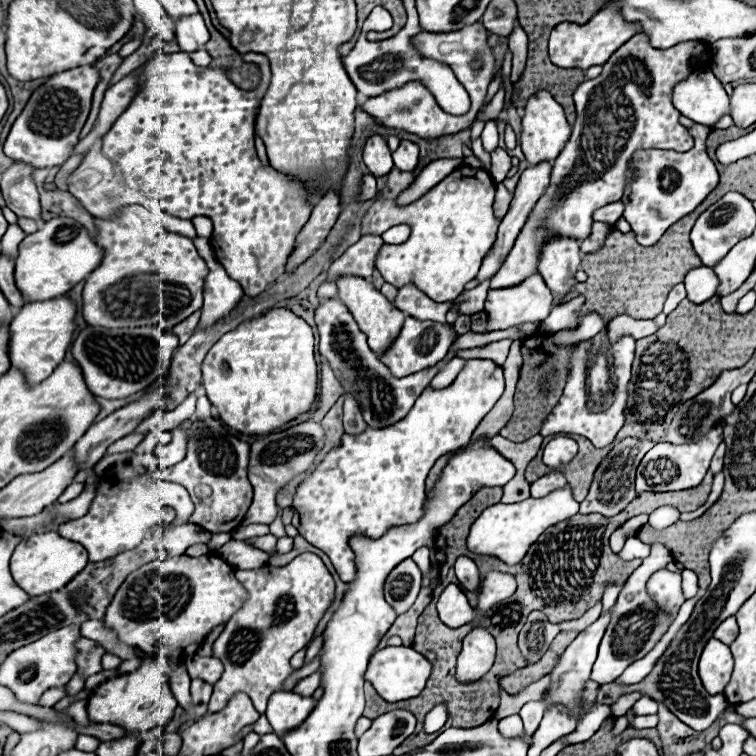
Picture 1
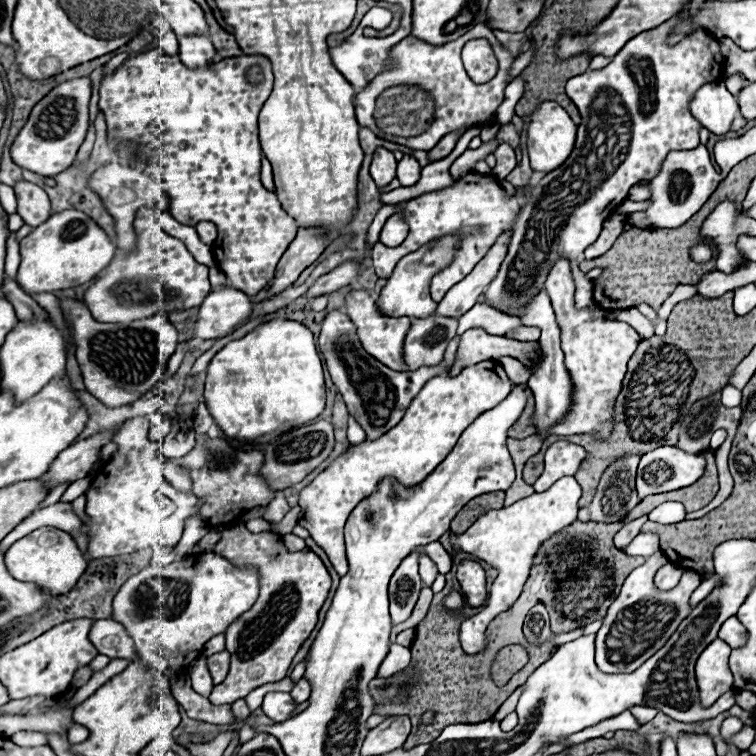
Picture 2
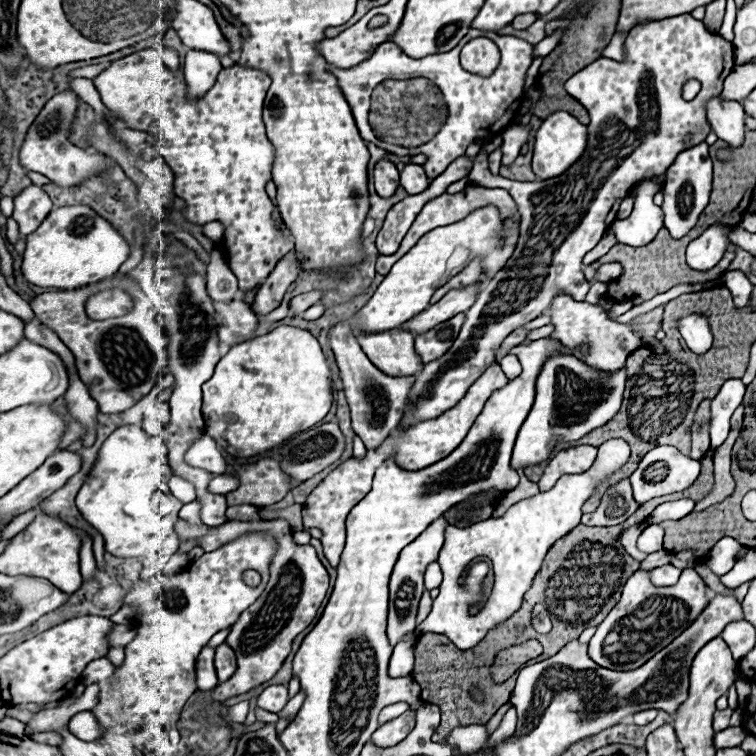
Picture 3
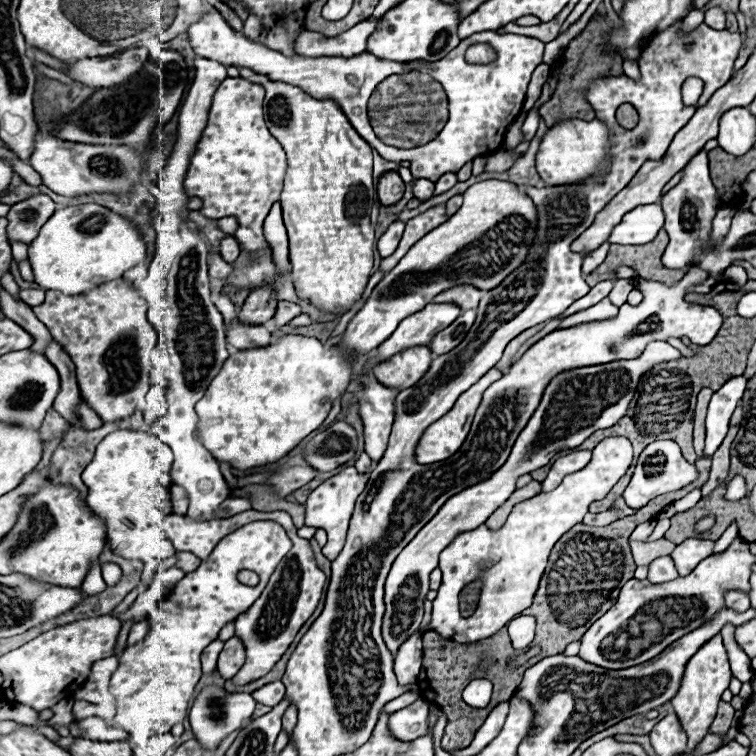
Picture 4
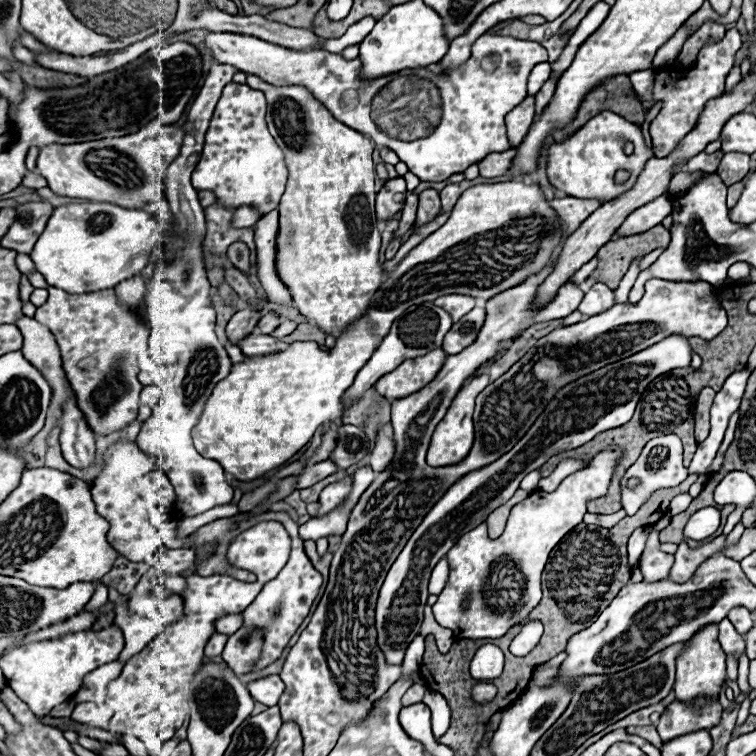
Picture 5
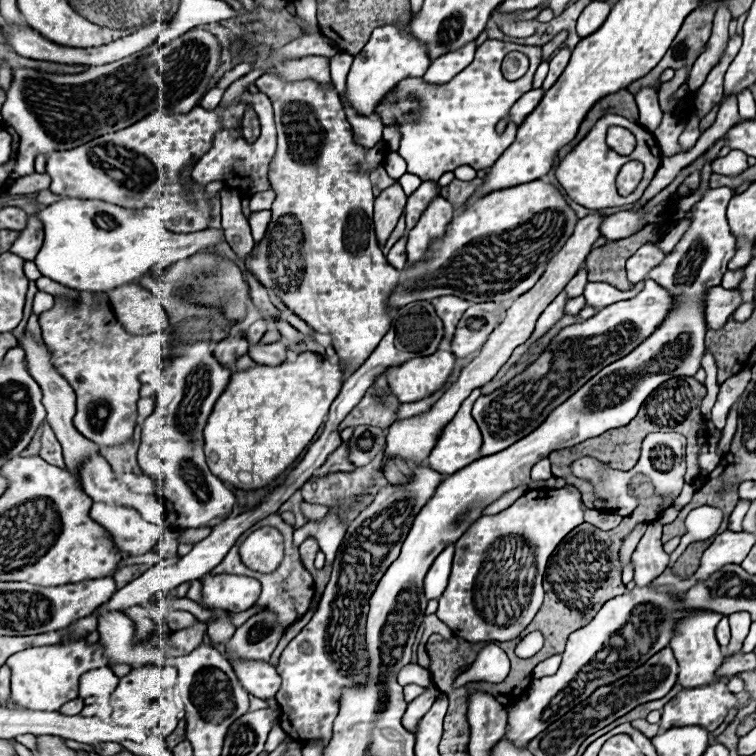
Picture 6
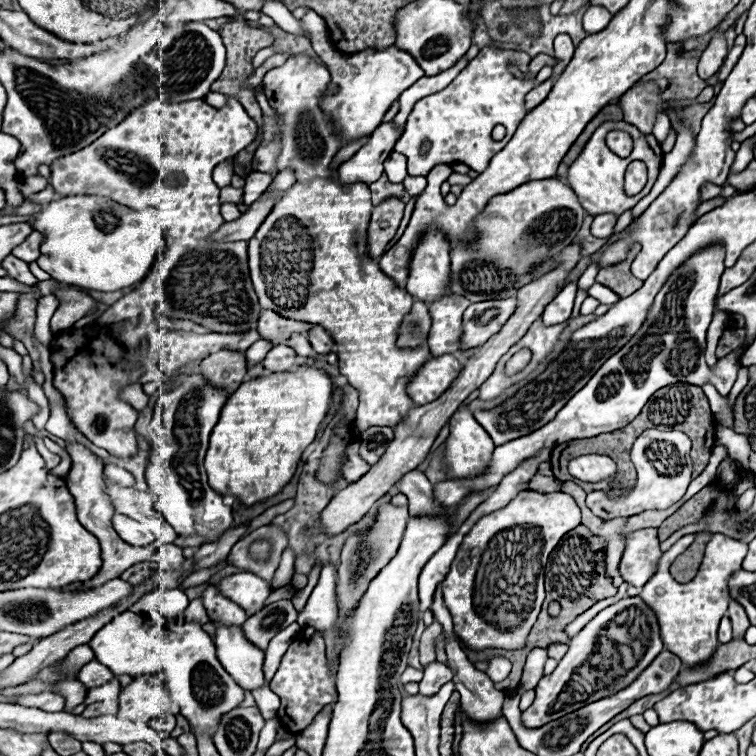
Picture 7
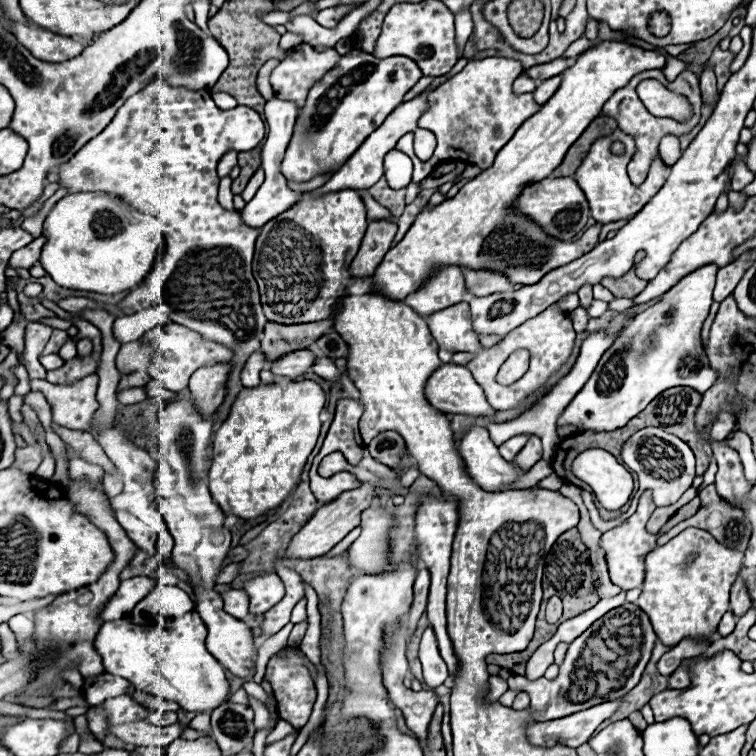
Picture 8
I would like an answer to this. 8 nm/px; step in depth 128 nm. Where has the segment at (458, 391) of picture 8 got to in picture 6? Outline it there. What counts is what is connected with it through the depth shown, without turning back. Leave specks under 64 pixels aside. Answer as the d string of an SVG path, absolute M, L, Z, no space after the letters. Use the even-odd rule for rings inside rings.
M436 350L432 356L414 358L388 372L388 386L400 402L416 402L438 392L450 378L456 356Z

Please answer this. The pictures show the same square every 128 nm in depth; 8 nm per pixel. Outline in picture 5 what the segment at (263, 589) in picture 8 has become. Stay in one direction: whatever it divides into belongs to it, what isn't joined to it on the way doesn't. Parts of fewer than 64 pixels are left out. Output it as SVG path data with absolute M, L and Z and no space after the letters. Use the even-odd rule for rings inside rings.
M192 574L186 578L188 588L184 594L184 616L180 622L168 626L160 632L140 654L132 656L124 666L122 674L108 686L108 704L114 710L110 718L110 732L118 734L146 734L160 732L162 728L172 726L178 718L184 716L186 704L186 682L192 678L192 672L202 662L204 646L208 636L212 636L214 622L226 614L240 614L254 602L262 590L260 582L240 582L232 576L198 576Z

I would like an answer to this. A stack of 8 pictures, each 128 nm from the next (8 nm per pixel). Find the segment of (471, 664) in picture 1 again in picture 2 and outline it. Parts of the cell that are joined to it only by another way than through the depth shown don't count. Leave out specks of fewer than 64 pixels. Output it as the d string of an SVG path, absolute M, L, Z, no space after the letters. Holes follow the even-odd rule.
M564 476L564 478L556 480L546 492L536 492L532 496L526 496L526 498L514 502L508 508L486 512L484 516L480 516L474 522L474 524L482 526L478 532L468 534L468 530L466 530L460 536L456 536L452 532L452 542L442 542L442 546L448 550L450 556L456 556L458 550L466 552L466 554L474 554L498 570L496 584L492 586L482 612L464 620L460 626L460 644L466 654L476 654L486 648L486 634L484 632L486 632L488 622L494 616L498 616L500 612L506 612L508 608L512 608L512 604L518 600L518 596L524 588L524 582L528 580L532 560L534 560L538 548L542 546L542 542L552 538L556 532L560 532L562 528L570 526L572 522L578 520L580 496L582 496L582 490L580 490L576 478Z

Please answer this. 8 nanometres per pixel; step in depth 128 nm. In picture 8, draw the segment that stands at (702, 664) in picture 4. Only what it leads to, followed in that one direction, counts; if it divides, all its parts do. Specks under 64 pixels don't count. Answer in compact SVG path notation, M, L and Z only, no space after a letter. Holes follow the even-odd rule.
M686 528L668 544L656 546L646 556L646 578L636 604L648 614L662 644L676 646L684 636L702 640L716 632L720 616L730 608L728 594L732 580L736 580L742 568L742 556L742 552L724 548L710 532L700 528ZM690 556L694 558L688 560Z

